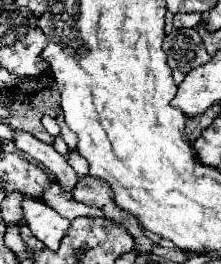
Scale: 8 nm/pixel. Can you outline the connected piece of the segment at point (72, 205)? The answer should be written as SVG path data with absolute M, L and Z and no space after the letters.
M55 180L43 192L43 196L39 196L39 200L43 200L47 206L51 206L55 212L59 212L67 220L73 220L79 216L103 216L99 208L91 208L91 206L85 206L81 202L75 202L69 194L61 192L61 188Z

